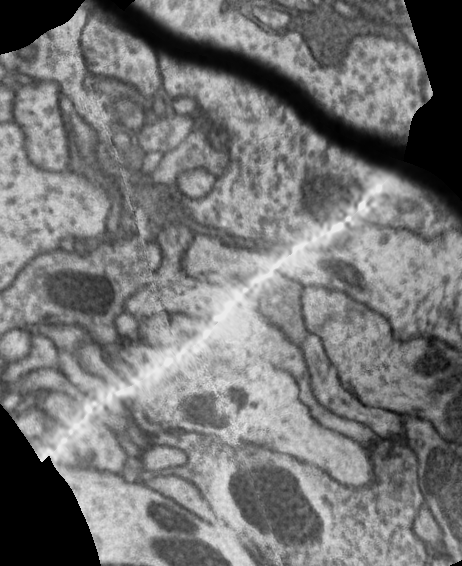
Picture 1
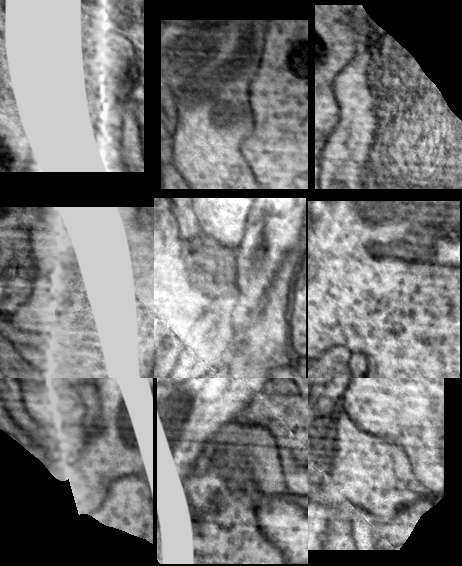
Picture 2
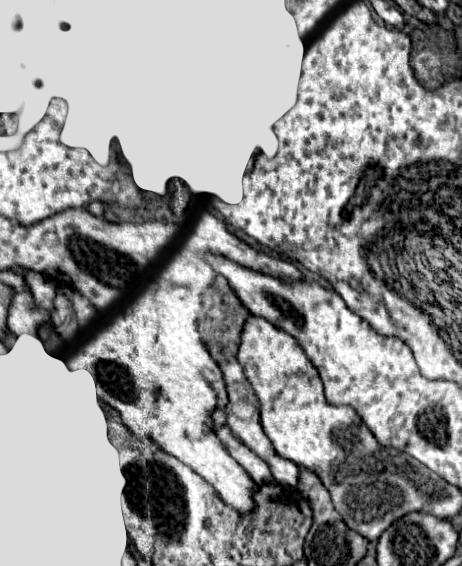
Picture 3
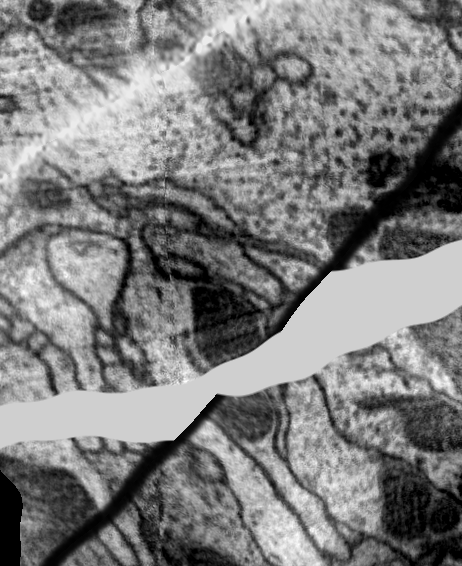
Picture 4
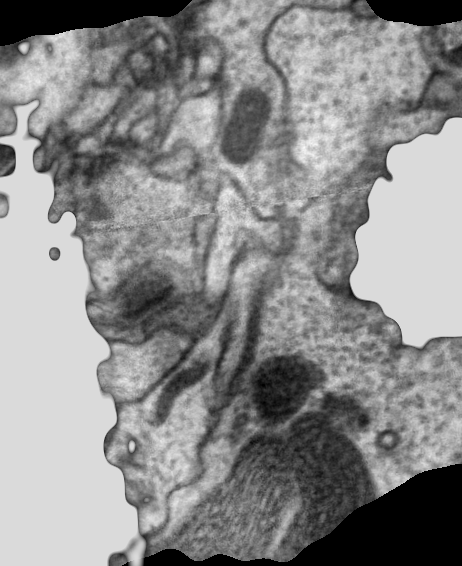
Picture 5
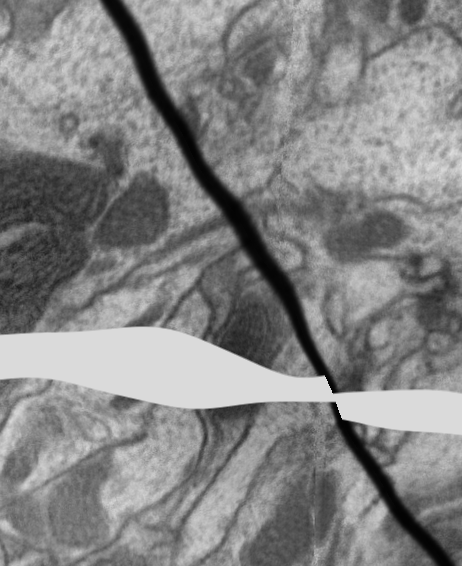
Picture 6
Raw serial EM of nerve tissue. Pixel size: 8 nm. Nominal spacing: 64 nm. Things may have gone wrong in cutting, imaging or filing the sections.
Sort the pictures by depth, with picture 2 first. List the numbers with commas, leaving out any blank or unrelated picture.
2, 3, 1, 5, 6, 4

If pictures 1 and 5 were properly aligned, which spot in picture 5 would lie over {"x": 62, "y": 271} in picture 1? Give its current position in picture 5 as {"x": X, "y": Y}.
{"x": 268, "y": 113}

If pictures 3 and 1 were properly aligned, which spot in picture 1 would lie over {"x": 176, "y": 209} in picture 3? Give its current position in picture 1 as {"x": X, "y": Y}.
{"x": 131, "y": 213}

